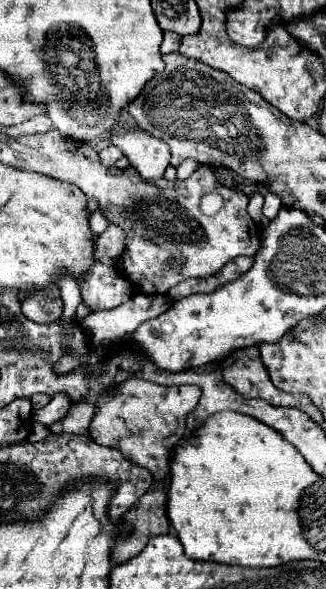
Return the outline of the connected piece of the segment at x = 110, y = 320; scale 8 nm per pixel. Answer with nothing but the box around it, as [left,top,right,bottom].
[79,293,171,347]

